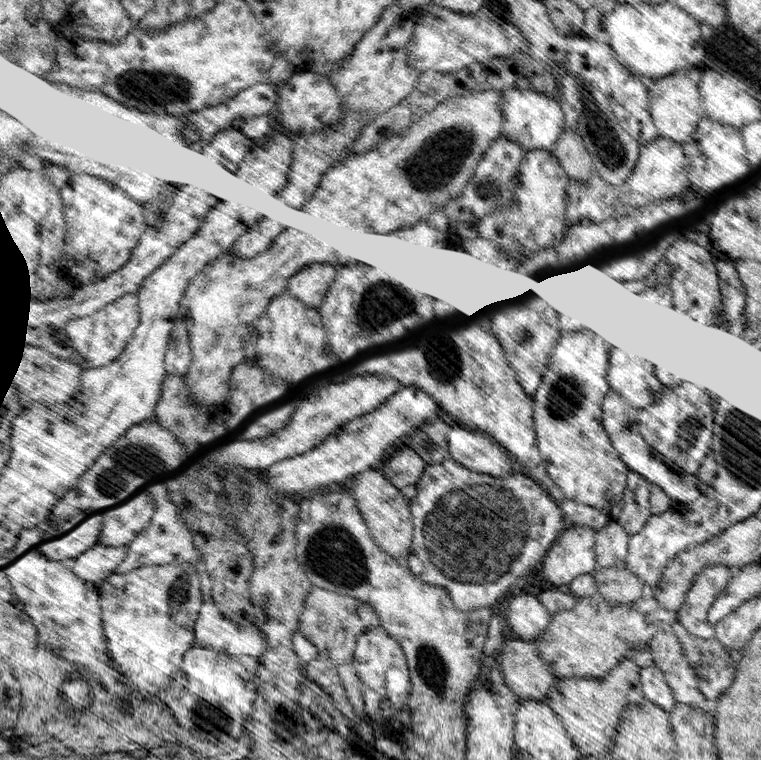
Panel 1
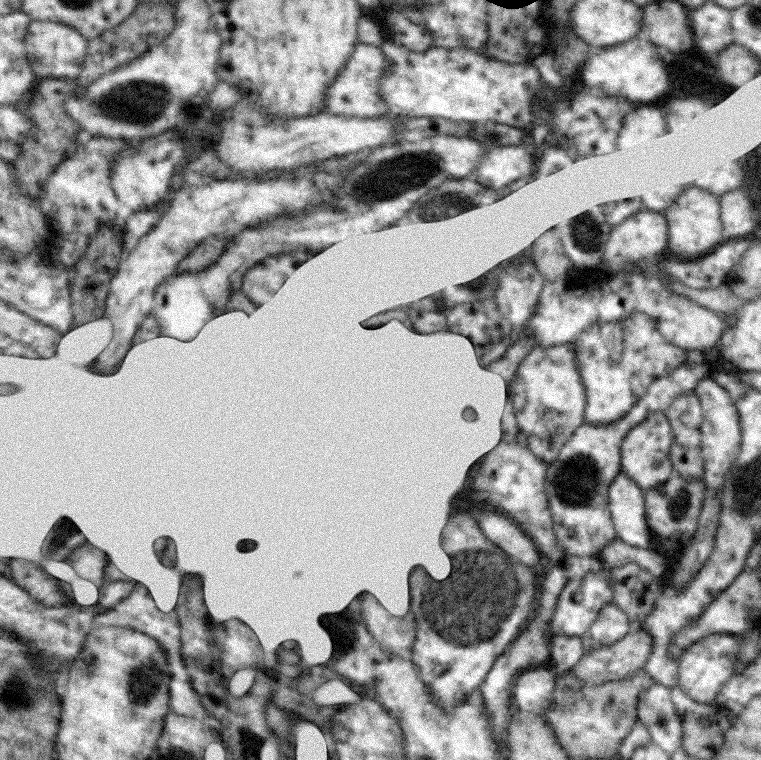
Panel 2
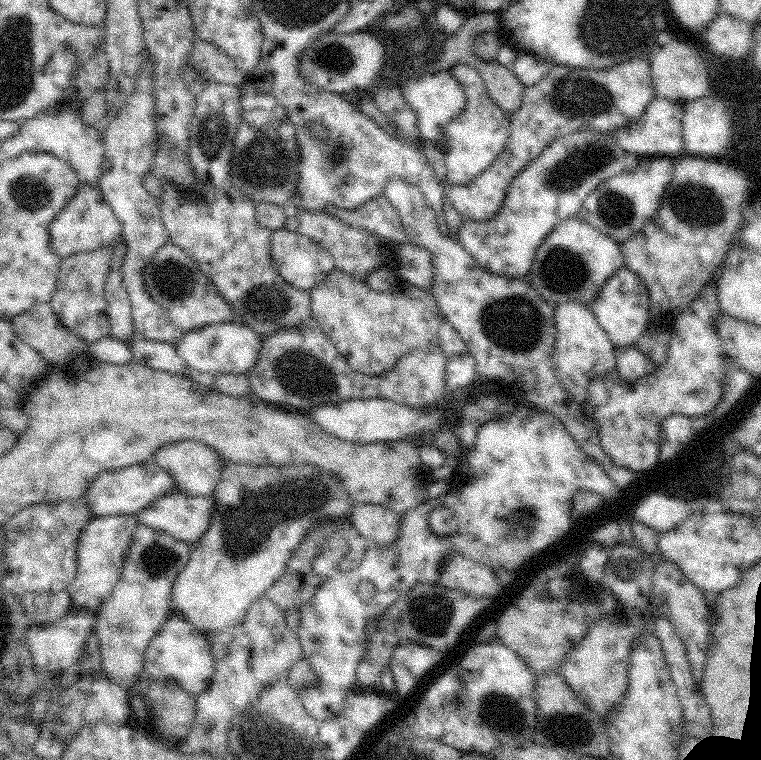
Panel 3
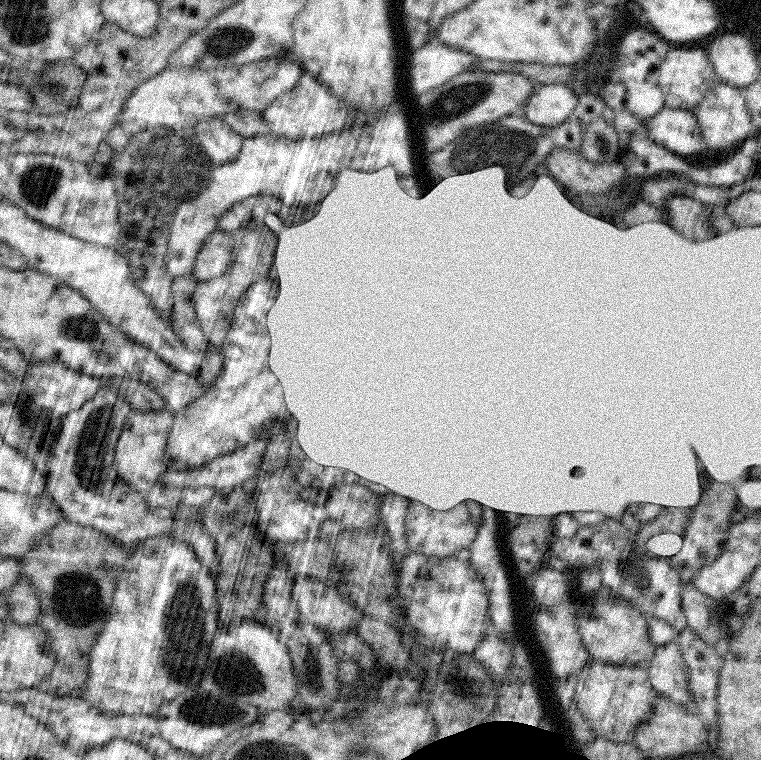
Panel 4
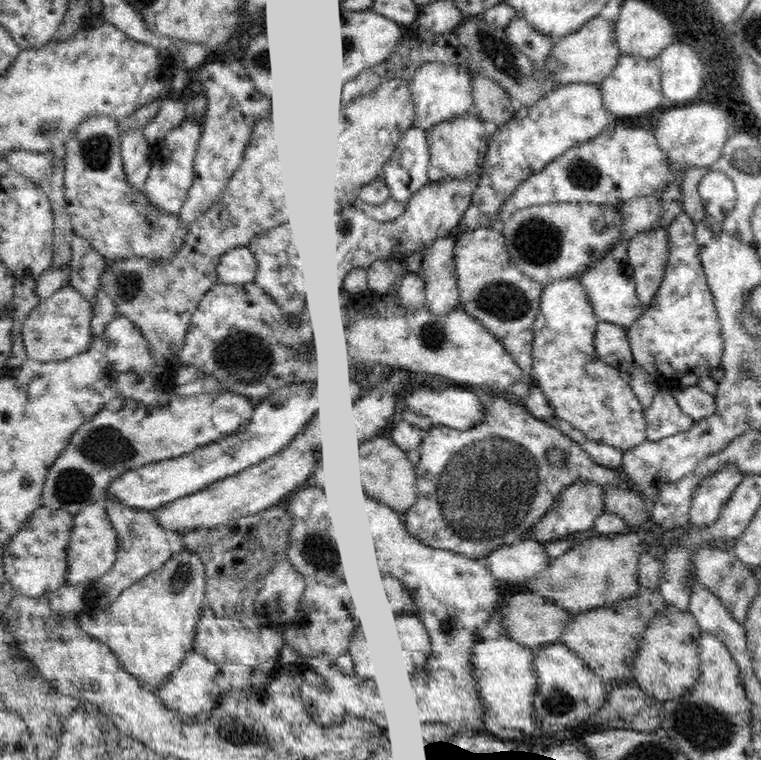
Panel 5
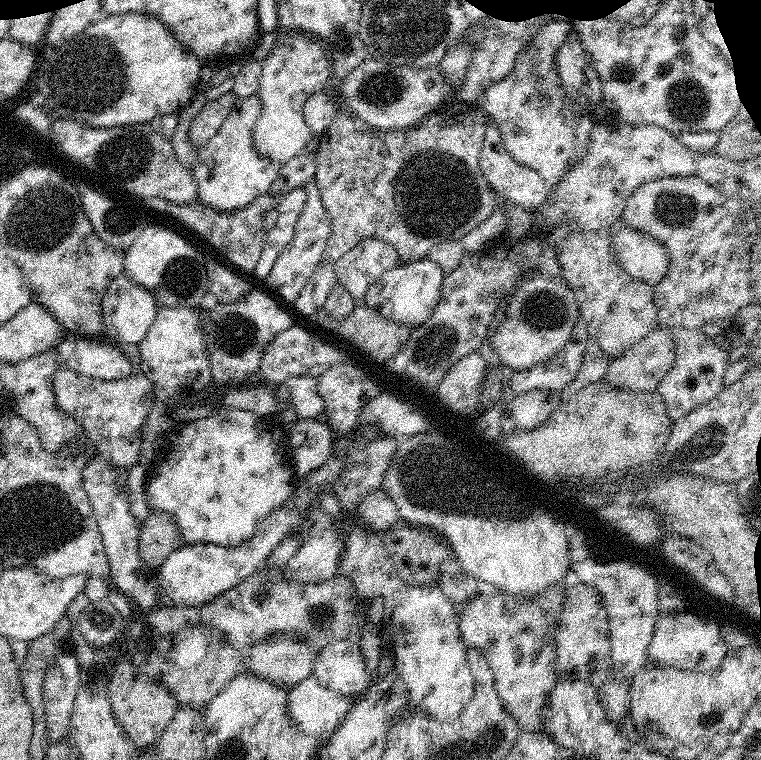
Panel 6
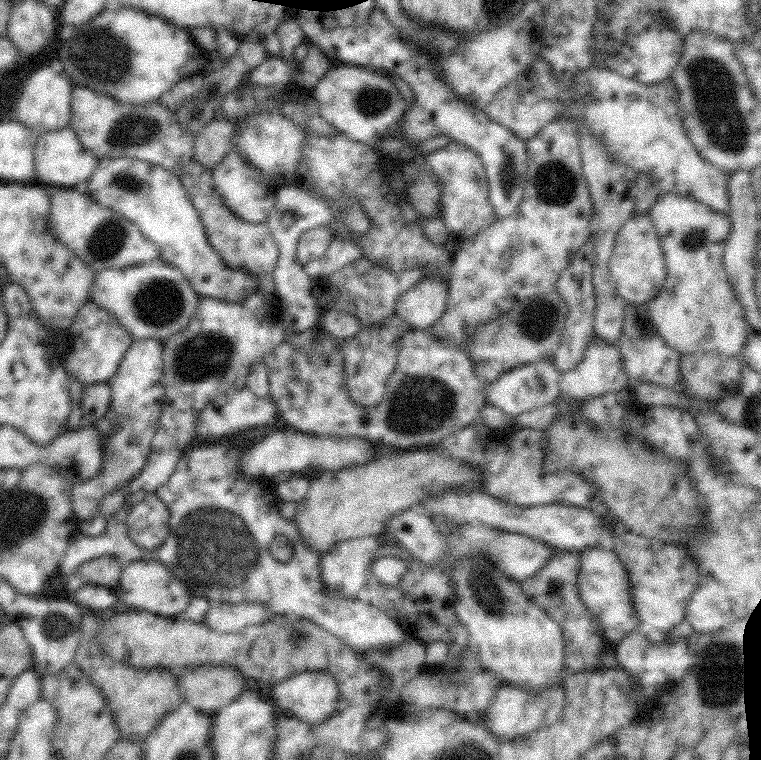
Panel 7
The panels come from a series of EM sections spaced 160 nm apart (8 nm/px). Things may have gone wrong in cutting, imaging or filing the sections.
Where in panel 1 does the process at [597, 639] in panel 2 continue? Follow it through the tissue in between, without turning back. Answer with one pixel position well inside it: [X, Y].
[613, 542]

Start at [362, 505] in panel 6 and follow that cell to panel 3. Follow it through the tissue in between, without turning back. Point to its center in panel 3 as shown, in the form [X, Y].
[380, 525]

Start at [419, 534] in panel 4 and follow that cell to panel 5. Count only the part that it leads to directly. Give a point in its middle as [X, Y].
[381, 466]

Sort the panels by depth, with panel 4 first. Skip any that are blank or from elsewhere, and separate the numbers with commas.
4, 2, 1, 5, 7, 3, 6

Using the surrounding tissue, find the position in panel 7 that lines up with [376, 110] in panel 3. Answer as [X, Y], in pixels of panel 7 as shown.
[345, 150]

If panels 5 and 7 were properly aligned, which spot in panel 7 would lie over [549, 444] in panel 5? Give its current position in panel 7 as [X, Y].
[158, 510]

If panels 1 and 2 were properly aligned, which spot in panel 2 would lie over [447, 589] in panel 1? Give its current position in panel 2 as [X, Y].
[443, 659]

